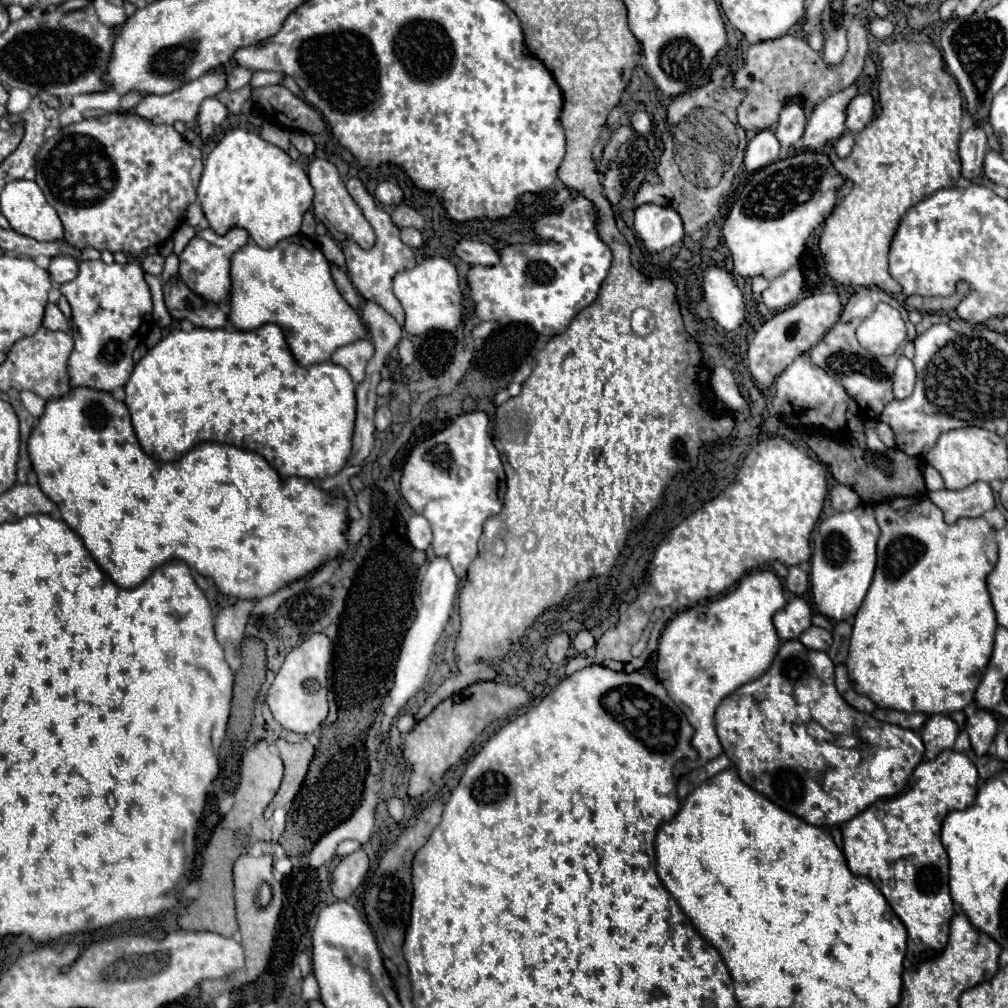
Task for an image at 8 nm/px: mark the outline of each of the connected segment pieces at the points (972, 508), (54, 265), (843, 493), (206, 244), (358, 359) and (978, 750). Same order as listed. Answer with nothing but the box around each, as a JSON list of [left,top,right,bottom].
[[928,481,994,523],[48,257,78,285],[830,485,862,511],[180,227,248,303],[332,339,374,383],[966,709,996,757]]

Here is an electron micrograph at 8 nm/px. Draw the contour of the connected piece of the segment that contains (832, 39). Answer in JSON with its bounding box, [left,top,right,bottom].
[824,26,848,65]

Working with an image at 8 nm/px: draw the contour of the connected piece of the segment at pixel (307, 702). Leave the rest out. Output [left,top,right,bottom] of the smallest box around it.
[266,633,333,735]

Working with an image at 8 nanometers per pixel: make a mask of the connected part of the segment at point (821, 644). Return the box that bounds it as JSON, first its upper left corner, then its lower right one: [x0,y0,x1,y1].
[800,627,832,651]

